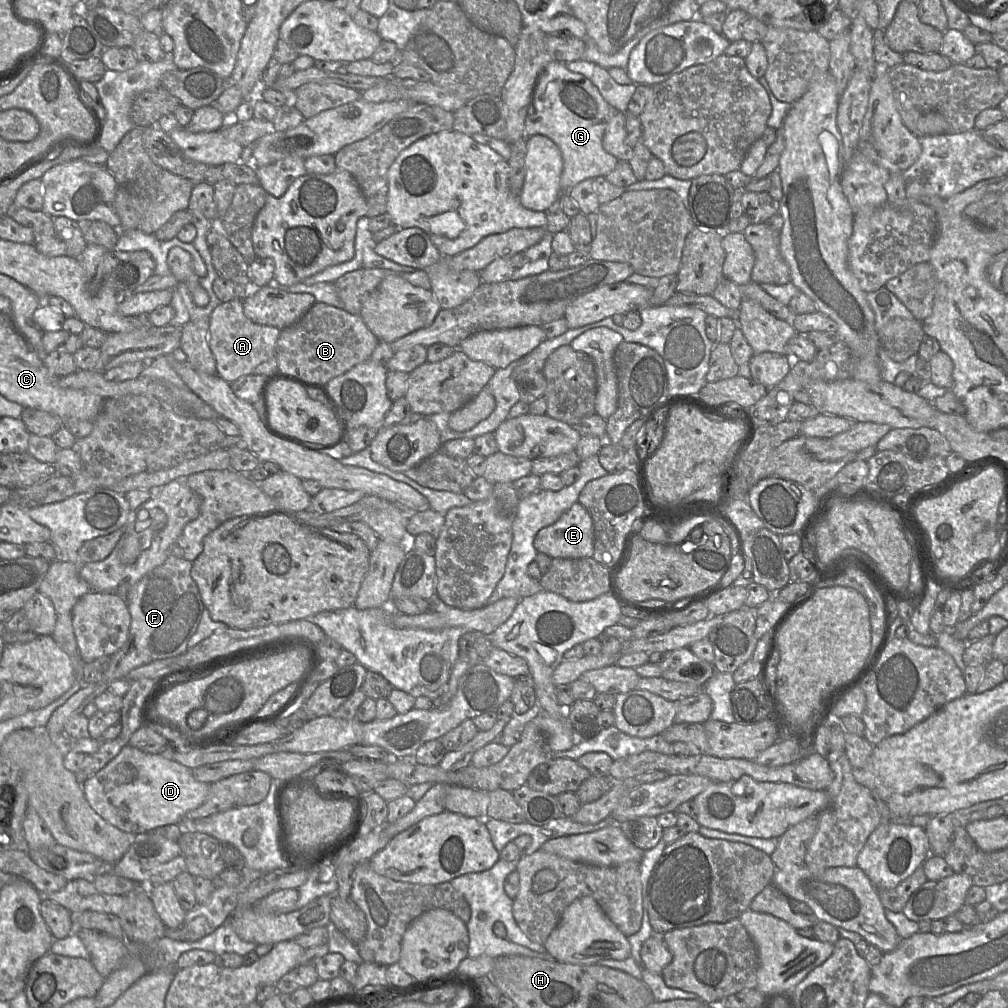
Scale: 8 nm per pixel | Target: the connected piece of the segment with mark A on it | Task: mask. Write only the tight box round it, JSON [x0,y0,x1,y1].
[208,299,281,383]

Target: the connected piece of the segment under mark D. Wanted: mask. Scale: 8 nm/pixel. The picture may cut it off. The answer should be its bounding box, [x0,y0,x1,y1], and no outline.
[82,744,210,835]

